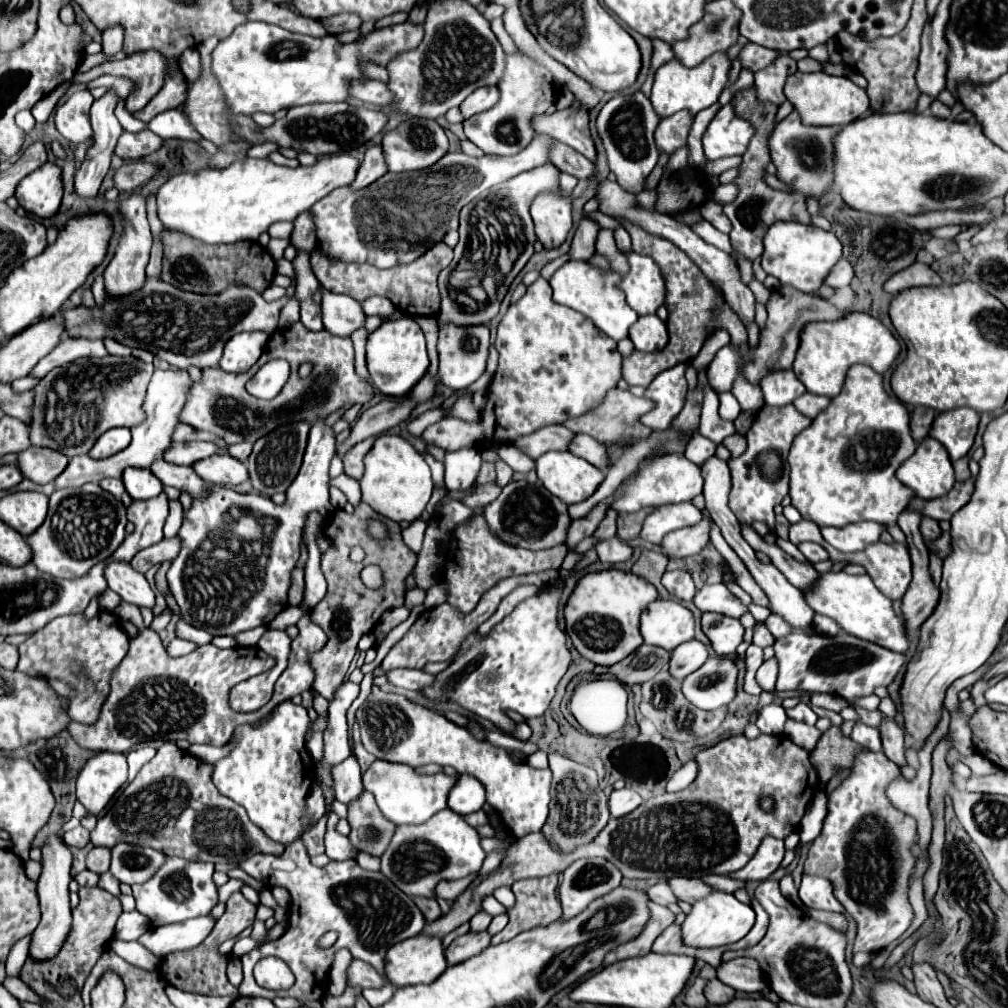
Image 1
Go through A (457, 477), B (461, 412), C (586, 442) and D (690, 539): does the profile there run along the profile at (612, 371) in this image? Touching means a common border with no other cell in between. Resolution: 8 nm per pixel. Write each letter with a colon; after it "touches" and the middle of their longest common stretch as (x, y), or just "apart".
A: touches (463, 445)
B: touches (465, 421)
C: apart
D: apart

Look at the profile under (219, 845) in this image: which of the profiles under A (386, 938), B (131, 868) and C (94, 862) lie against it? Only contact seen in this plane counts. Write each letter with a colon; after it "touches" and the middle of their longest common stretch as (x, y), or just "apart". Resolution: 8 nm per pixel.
A: touches (245, 858)
B: touches (139, 844)
C: touches (103, 846)

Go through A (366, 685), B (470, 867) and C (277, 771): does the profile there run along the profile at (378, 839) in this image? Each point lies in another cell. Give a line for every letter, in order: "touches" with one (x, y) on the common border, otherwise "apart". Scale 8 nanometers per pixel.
A: apart
B: touches (390, 842)
C: apart

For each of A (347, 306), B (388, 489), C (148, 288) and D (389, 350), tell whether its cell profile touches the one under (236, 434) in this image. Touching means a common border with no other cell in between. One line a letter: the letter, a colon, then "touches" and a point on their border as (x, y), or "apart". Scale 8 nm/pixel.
A: touches (336, 334)
B: apart
C: touches (209, 366)
D: touches (372, 386)

